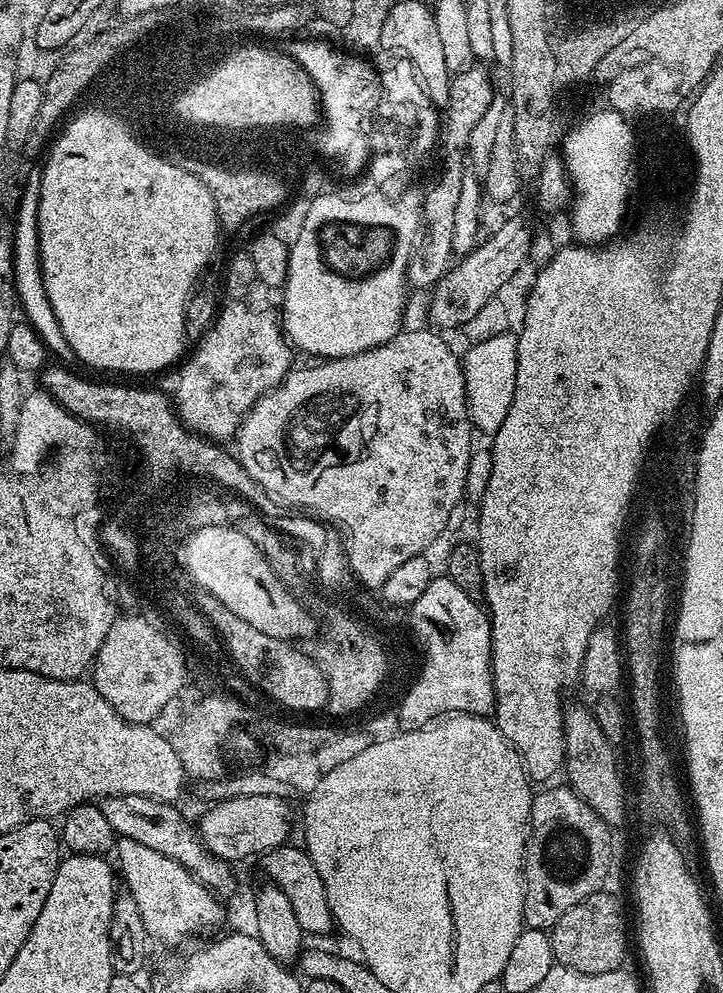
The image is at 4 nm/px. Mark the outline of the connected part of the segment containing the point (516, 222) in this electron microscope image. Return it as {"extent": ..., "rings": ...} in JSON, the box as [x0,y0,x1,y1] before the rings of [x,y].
{"extent":[430,218,534,329],"rings":[[[517,218],[505,222],[500,230],[492,236],[481,239],[464,260],[453,263],[451,267],[449,267],[448,272],[435,281],[434,287],[430,292],[430,320],[437,329],[459,329],[463,324],[469,322],[470,318],[474,317],[474,314],[482,309],[482,306],[491,300],[497,299],[497,297],[501,295],[499,292],[503,290],[504,283],[523,266],[524,259],[529,259],[530,256],[534,236],[528,233],[528,228],[522,221],[523,219]]]}

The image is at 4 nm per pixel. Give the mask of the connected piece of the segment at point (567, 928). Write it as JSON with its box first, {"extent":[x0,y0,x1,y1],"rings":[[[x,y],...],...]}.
{"extent":[551,890,628,974],"rings":[[[601,890],[582,898],[578,906],[570,906],[562,918],[551,928],[552,949],[556,964],[582,974],[606,974],[617,971],[628,948],[628,924],[624,921],[624,908],[608,893]]]}

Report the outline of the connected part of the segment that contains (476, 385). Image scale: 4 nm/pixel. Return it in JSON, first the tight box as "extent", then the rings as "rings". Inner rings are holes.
{"extent":[463,332,517,434],"rings":[[[512,332],[494,335],[484,341],[473,343],[467,354],[463,355],[468,417],[477,431],[495,434],[501,428],[513,404],[514,386],[517,384],[516,337]]]}

